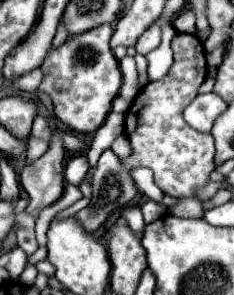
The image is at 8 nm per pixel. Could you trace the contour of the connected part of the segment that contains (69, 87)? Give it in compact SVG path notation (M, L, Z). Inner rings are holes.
M100 25L88 33L66 39L62 47L50 51L42 63L44 79L38 91L46 93L54 103L56 117L78 133L93 133L105 121L112 99L118 95L122 85L122 73L118 61L110 49L112 27Z

